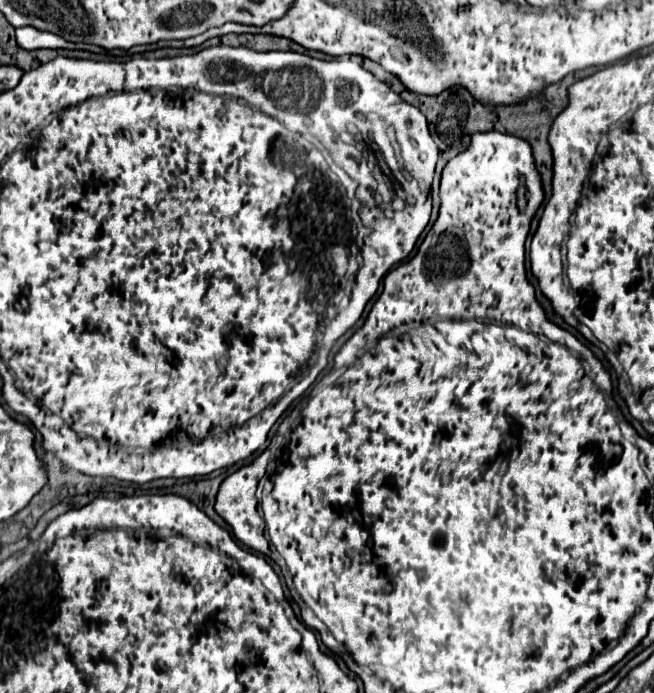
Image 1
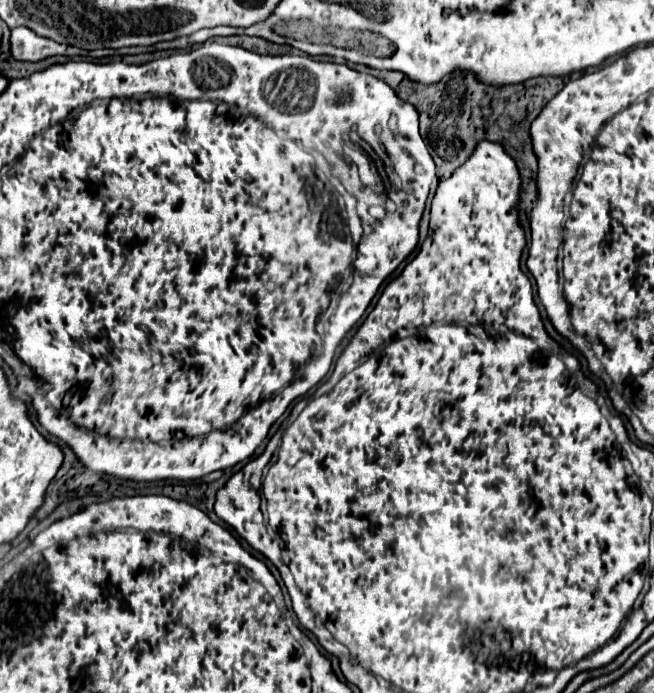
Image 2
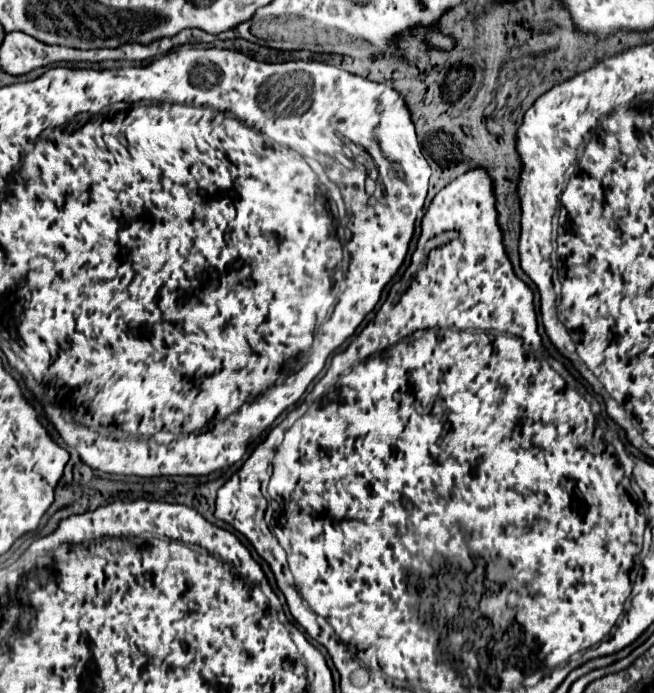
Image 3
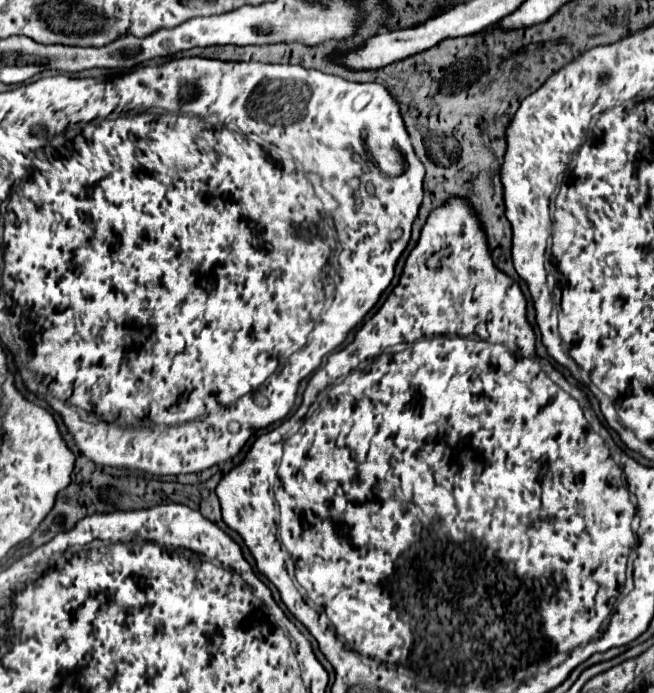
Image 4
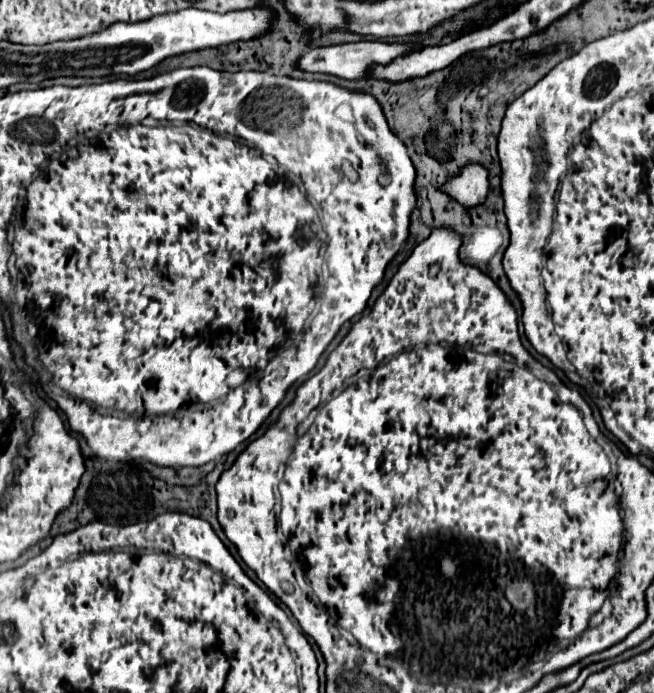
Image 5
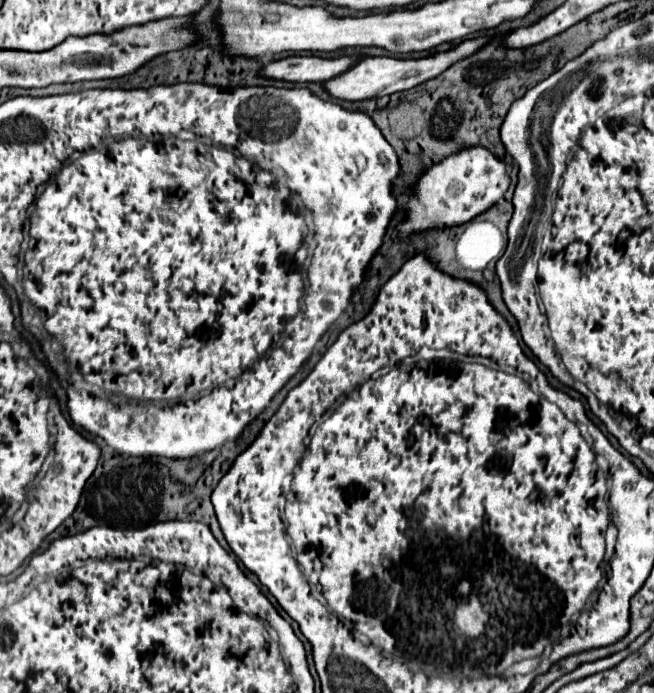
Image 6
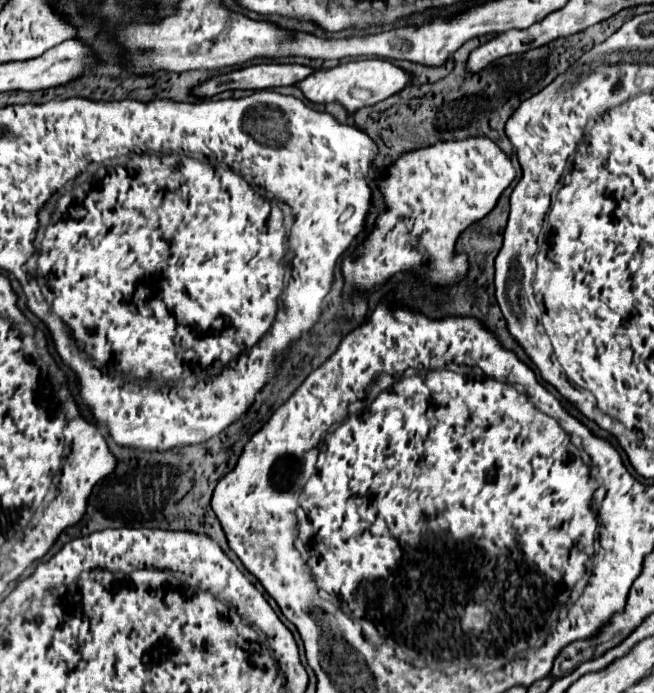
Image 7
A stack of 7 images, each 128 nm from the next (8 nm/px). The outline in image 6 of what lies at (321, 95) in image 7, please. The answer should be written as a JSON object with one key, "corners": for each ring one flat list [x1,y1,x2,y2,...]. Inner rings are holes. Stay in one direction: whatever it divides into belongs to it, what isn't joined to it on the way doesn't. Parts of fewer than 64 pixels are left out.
{"corners":[[476,38,476,40,464,40,458,48,434,54,428,58,418,58,418,60,400,60,400,58,390,58,390,56,378,56,378,58,362,58,358,64,348,68,348,72,342,72,340,76,322,82,324,90,338,100,348,100,348,102,358,102,358,100,368,100,368,98,380,98,388,94,396,94,402,90,410,90,418,86,420,82,426,82,438,74,442,74,446,68,450,68,454,62,458,62,464,56,470,56,478,48,482,48,488,42,488,38]]}

